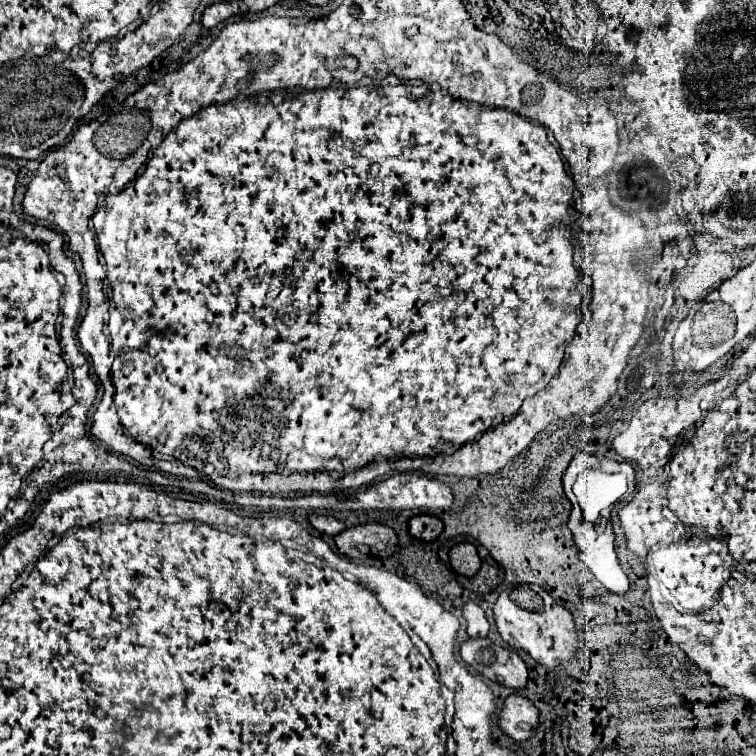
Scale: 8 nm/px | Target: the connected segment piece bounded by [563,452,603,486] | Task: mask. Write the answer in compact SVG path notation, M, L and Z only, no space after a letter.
M587 452L575 454L573 460L571 460L571 464L569 464L569 468L567 468L567 472L565 472L565 476L563 476L563 484L565 486L573 486L577 474L581 470L587 470L587 468L599 468L601 470L603 468L603 458L597 458L597 456L587 454Z

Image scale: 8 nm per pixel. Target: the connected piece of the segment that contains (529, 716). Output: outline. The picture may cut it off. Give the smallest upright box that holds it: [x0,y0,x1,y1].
[497,694,539,740]

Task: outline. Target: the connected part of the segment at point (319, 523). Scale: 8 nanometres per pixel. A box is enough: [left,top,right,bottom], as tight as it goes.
[309,514,345,536]

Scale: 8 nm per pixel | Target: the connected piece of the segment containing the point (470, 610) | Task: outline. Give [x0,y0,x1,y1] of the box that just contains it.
[463,602,489,638]

